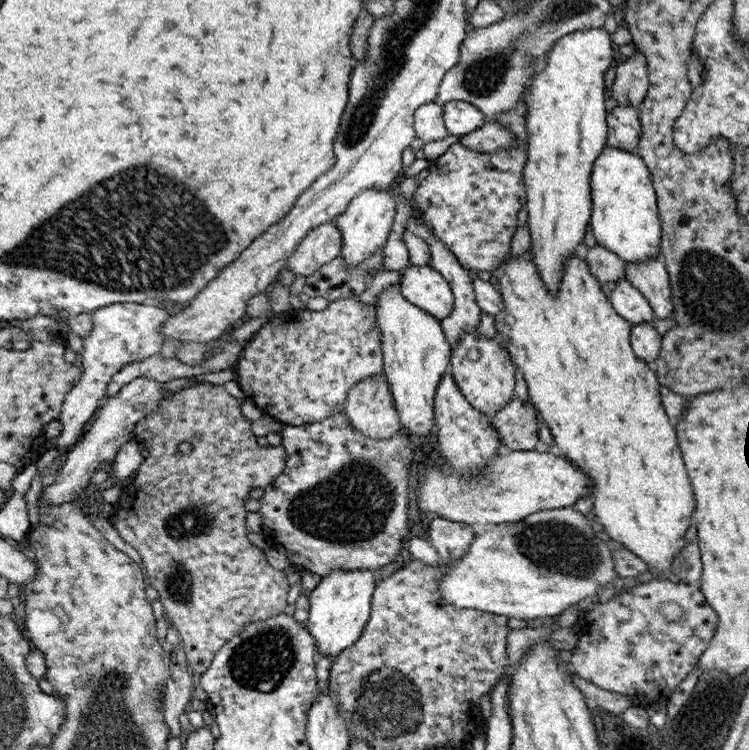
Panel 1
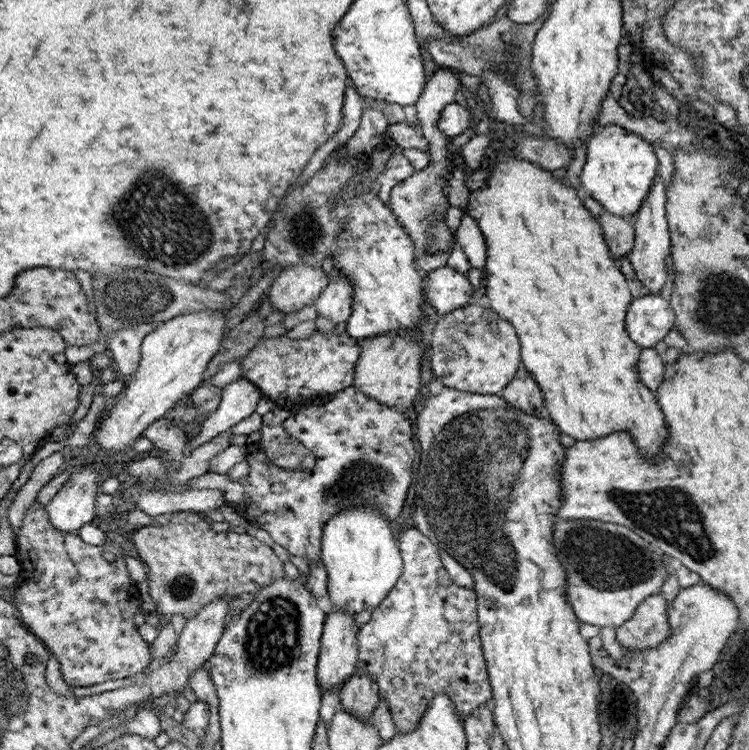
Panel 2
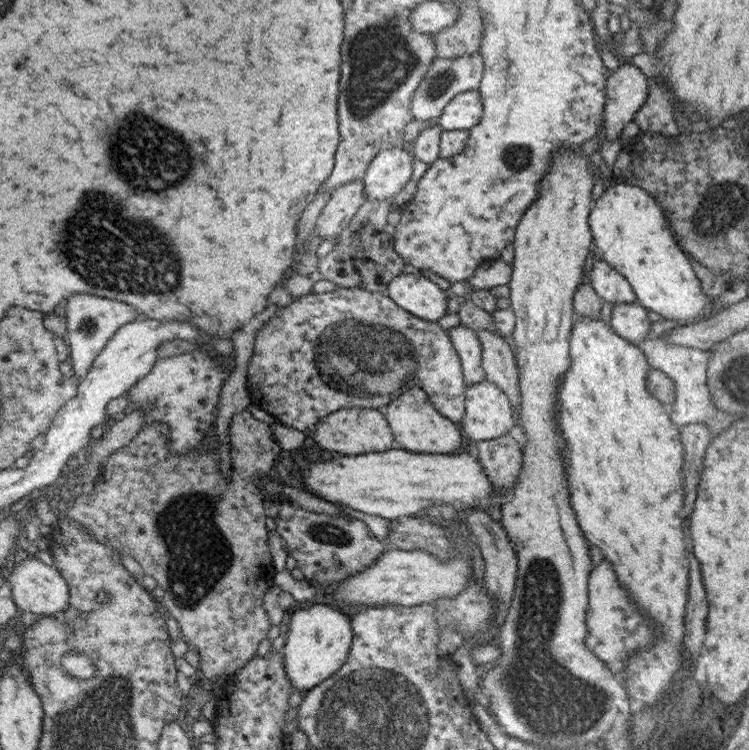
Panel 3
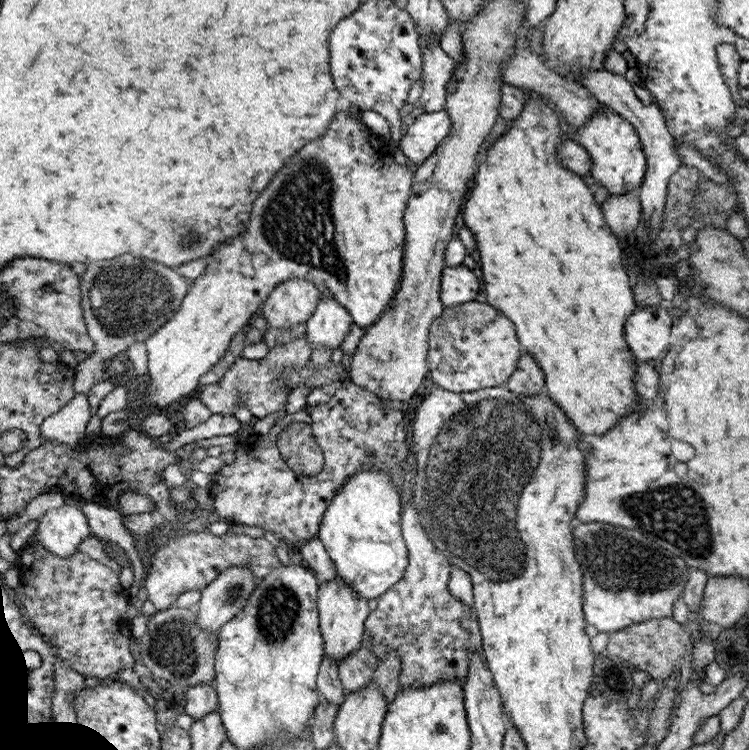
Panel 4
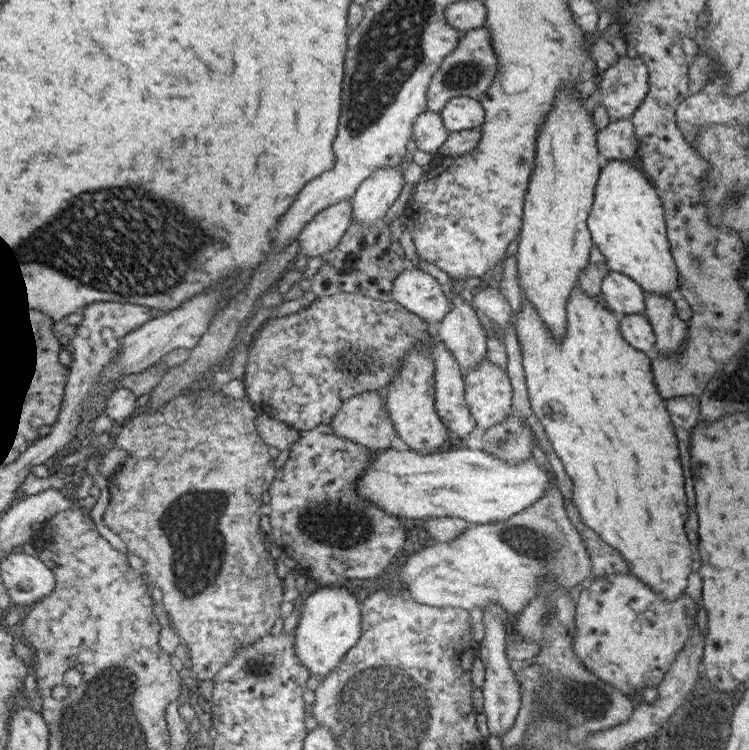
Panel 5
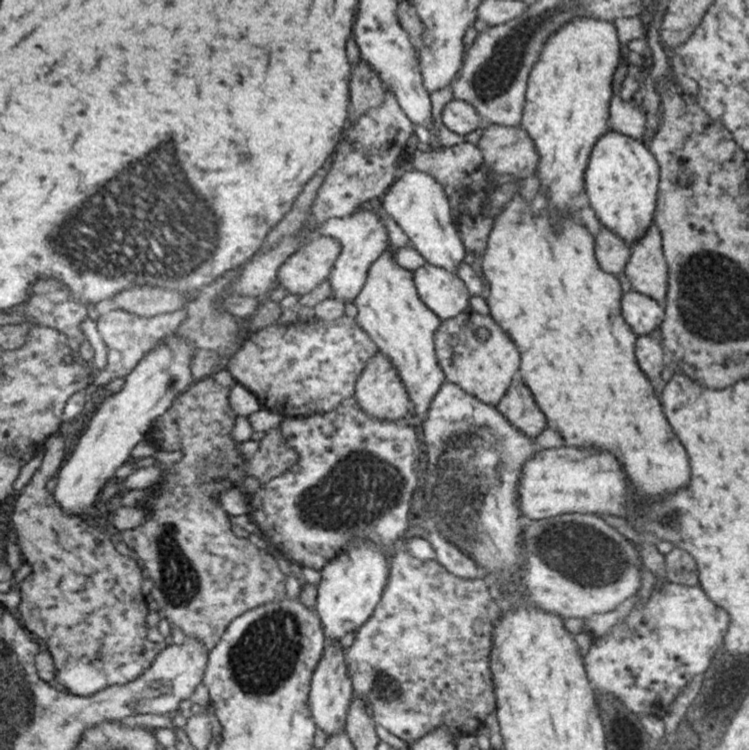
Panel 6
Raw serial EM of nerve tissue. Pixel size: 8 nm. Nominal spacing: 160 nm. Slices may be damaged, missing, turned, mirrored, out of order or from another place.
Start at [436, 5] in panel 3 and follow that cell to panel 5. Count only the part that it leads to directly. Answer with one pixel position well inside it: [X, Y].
[469, 14]

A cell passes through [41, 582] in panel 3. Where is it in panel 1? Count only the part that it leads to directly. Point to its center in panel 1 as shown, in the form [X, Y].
[0, 557]

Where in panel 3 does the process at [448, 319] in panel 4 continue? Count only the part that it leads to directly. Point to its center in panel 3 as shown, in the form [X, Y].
[489, 417]

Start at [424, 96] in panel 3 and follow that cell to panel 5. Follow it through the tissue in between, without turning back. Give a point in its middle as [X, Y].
[470, 72]

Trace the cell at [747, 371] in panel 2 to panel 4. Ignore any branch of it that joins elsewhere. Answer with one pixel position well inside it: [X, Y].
[736, 393]

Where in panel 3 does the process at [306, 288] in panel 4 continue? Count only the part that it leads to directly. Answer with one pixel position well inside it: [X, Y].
[346, 202]

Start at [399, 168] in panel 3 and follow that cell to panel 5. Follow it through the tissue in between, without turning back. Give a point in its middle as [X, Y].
[376, 196]

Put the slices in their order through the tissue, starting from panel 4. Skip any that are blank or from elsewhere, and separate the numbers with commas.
4, 2, 6, 1, 5, 3

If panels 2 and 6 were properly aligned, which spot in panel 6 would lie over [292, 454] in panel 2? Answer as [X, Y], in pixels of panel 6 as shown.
[292, 454]

